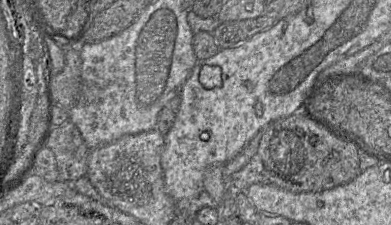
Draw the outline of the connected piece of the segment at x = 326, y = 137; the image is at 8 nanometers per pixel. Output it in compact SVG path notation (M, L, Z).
M296 112L265 126L257 152L241 170L231 175L230 181L231 189L237 191L246 191L252 184L271 184L294 193L320 192L346 184L360 173L359 152L353 144L337 138L303 113Z

